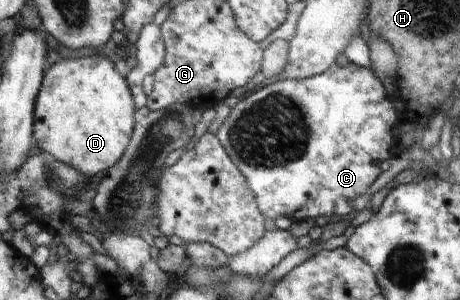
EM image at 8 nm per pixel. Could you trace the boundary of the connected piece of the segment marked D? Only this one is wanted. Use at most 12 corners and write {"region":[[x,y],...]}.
{"region":[[95,53],[50,65],[35,144],[89,180],[132,140],[133,98]]}

